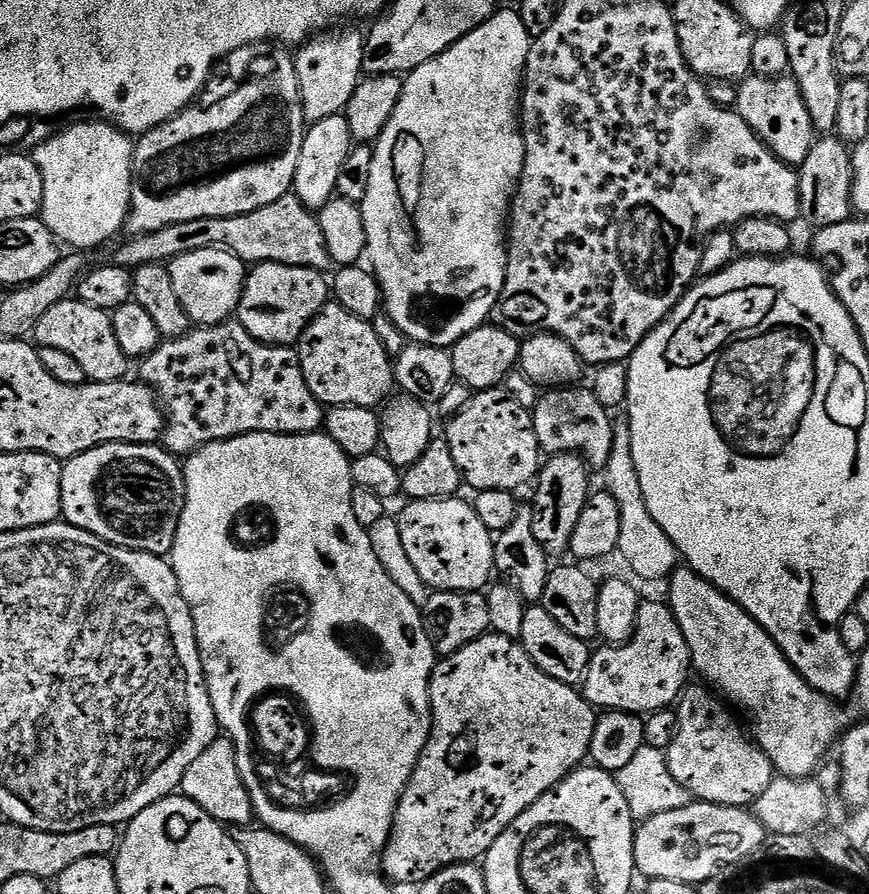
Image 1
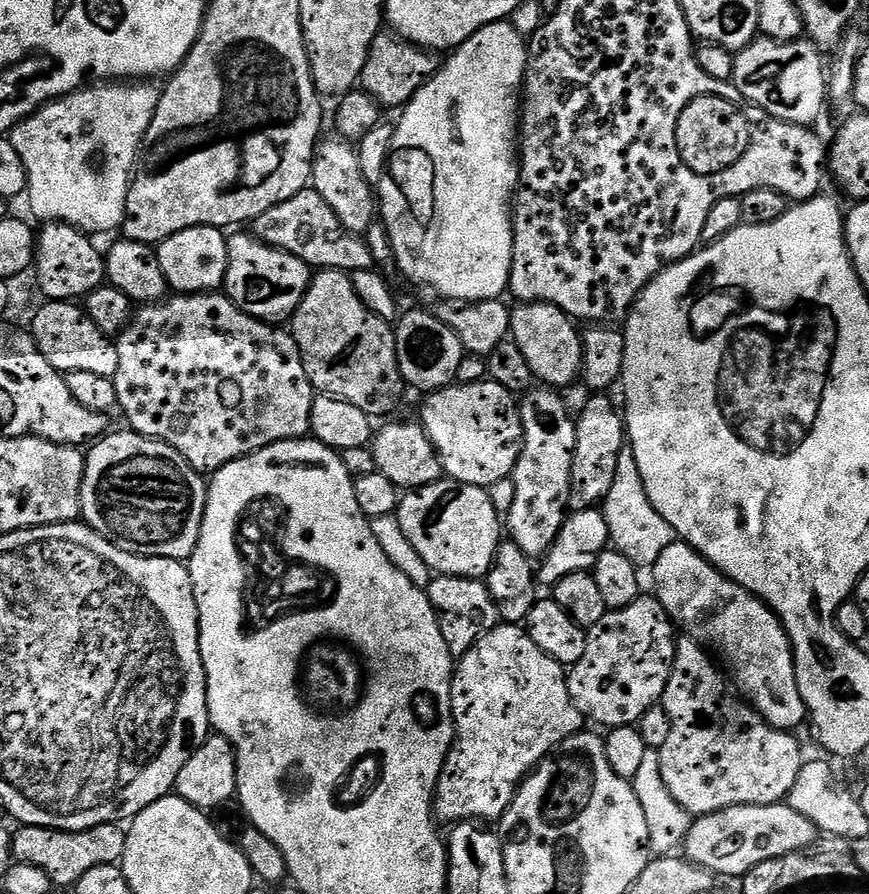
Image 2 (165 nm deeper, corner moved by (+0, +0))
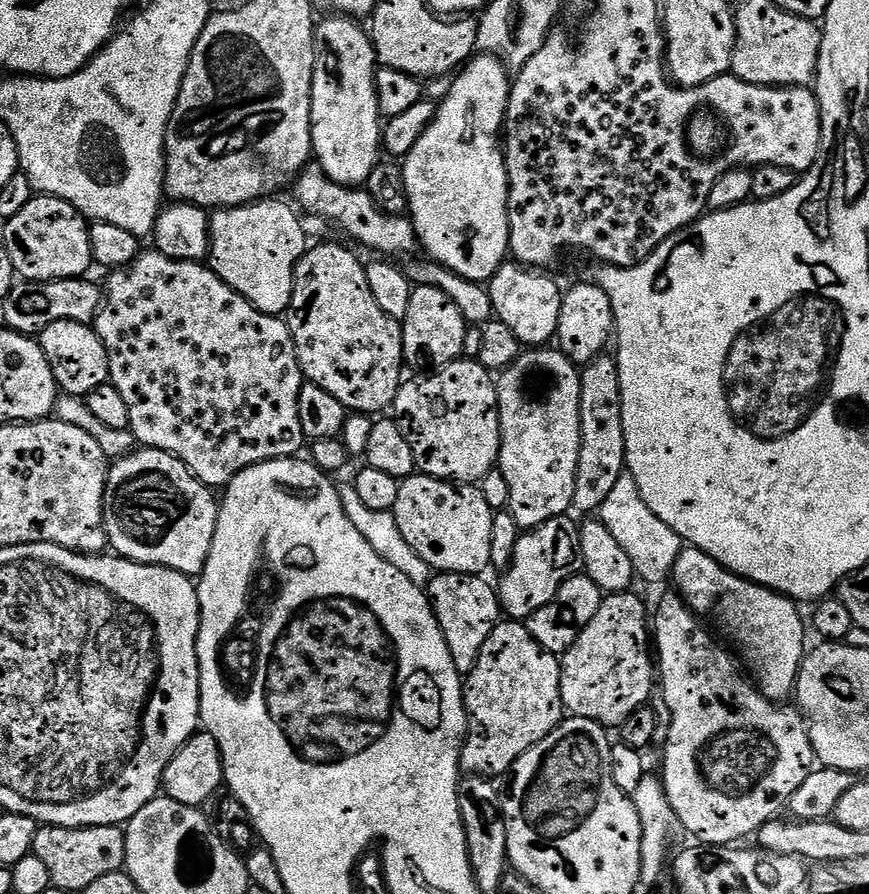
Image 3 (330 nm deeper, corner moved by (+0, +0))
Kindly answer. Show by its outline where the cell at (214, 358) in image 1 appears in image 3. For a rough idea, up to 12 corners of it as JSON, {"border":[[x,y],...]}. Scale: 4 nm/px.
{"border":[[141,251],[94,327],[137,445],[207,488],[297,455],[296,343]]}

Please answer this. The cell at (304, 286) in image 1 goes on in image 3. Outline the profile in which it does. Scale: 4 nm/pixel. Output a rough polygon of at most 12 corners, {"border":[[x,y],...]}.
{"border":[[265,198],[210,216],[211,267],[262,314],[292,307],[310,244]]}

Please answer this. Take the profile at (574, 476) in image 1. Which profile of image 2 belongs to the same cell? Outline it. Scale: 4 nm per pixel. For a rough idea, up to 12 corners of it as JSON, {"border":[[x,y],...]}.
{"border":[[611,395],[576,420],[568,506],[597,507],[614,482],[626,425]]}

